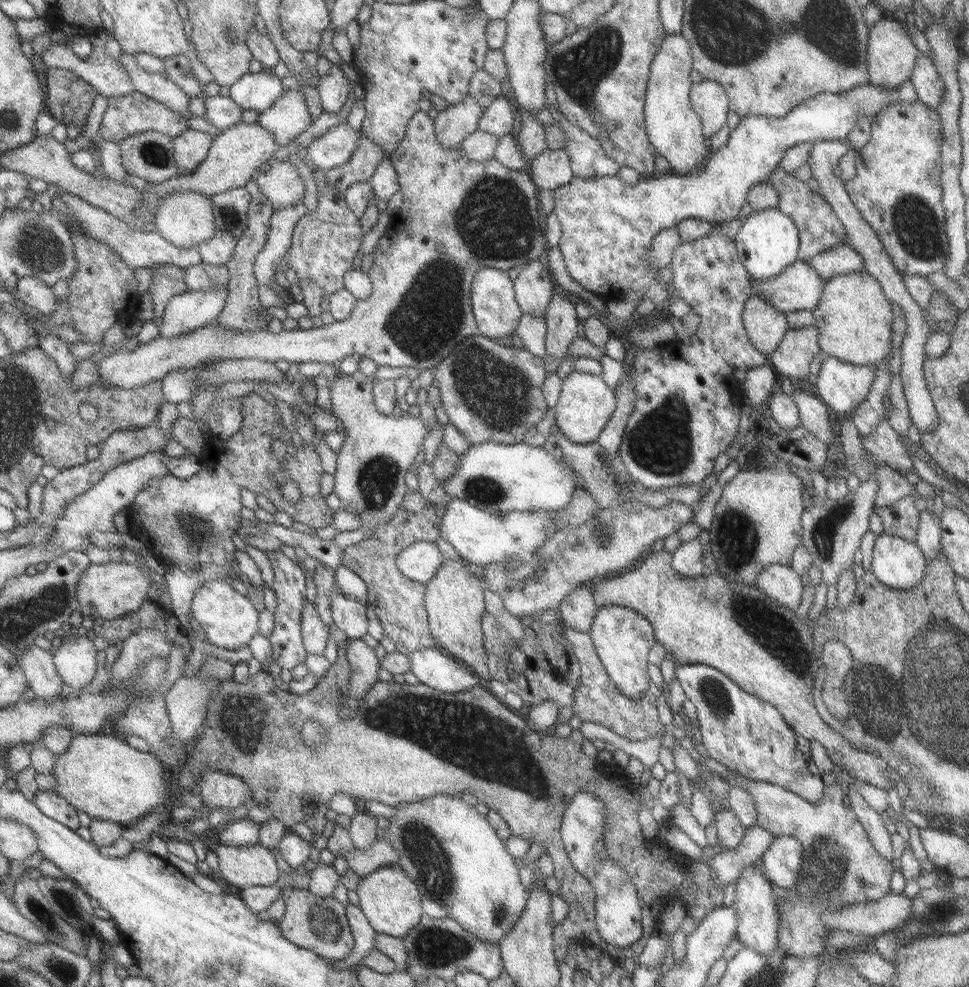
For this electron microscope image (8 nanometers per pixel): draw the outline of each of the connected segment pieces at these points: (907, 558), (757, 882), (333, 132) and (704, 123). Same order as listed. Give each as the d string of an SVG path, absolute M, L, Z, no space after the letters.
M881 533L873 543L869 571L891 590L909 590L923 578L925 562L915 543Z
M756 864L743 868L735 881L737 885L732 908L735 909L735 932L739 942L755 953L767 955L774 950L775 942L777 942L778 912L768 882L760 872Z
M339 124L315 139L308 146L308 160L317 169L328 172L351 160L353 153L359 147L360 132L353 130L347 124Z
M710 80L692 83L689 102L695 114L700 118L700 127L706 140L709 140L727 118L727 95L723 87Z

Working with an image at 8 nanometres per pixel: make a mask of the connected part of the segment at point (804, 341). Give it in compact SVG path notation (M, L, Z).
M813 324L805 328L787 328L780 344L767 356L777 377L786 376L791 380L807 378L809 364L820 357L817 338L818 330Z

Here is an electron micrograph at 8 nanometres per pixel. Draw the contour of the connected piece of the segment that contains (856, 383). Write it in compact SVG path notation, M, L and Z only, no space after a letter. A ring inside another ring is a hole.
M821 356L814 395L838 416L851 415L869 391L875 368L857 367Z

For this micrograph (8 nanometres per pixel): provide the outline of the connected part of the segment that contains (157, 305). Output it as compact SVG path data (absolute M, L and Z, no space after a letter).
M157 264L151 268L152 282L149 286L154 316L163 317L169 301L177 295L189 292L185 282L185 269L171 264Z

